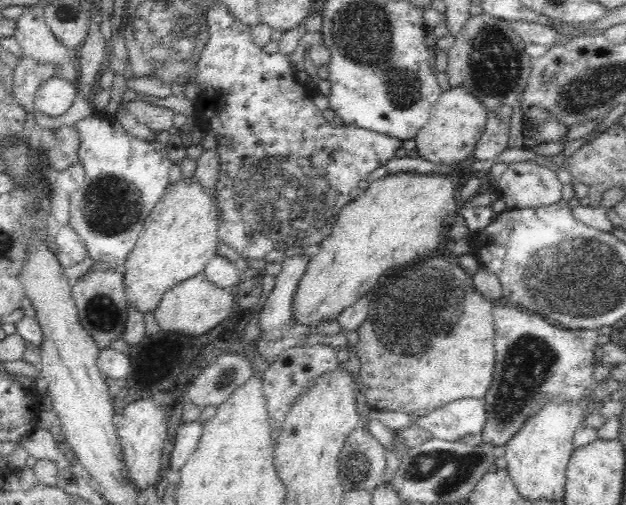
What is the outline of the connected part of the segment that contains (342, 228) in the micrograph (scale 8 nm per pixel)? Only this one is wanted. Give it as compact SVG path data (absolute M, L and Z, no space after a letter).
M399 172L370 183L352 202L345 204L337 216L336 226L321 241L318 254L311 256L300 278L292 304L294 325L305 324L306 332L309 332L310 329L315 329L322 319L336 321L345 308L352 306L362 295L366 296L375 290L387 273L433 255L445 232L442 222L447 216L456 214L458 209L454 201L454 185L458 179L459 177L452 173L426 175Z

